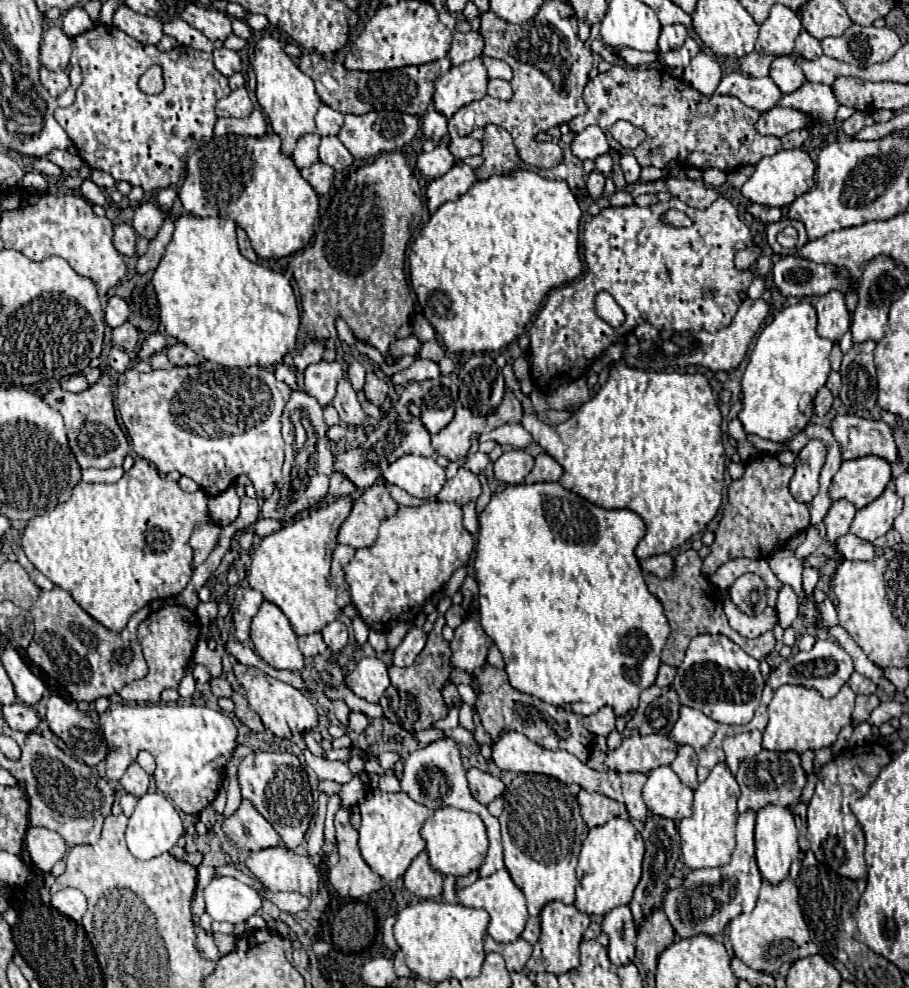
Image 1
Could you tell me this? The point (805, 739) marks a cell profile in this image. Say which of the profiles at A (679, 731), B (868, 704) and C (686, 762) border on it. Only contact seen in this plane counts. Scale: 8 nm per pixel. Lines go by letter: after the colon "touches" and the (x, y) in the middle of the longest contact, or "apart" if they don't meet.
A: touches (767, 711)
B: touches (853, 708)
C: apart

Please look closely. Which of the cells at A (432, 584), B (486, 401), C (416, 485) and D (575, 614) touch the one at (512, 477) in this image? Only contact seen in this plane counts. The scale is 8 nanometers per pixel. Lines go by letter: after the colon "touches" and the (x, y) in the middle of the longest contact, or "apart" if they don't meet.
A: apart
B: apart
C: apart
D: touches (513, 484)

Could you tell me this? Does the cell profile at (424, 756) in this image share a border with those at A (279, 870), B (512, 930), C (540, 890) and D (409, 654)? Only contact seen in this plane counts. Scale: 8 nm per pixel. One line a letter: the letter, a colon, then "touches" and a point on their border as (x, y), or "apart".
A: apart
B: touches (492, 873)
C: touches (501, 842)
D: apart

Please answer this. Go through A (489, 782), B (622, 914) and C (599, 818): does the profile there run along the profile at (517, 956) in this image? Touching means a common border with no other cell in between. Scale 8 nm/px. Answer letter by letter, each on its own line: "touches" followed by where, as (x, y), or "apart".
A: apart
B: apart
C: apart

